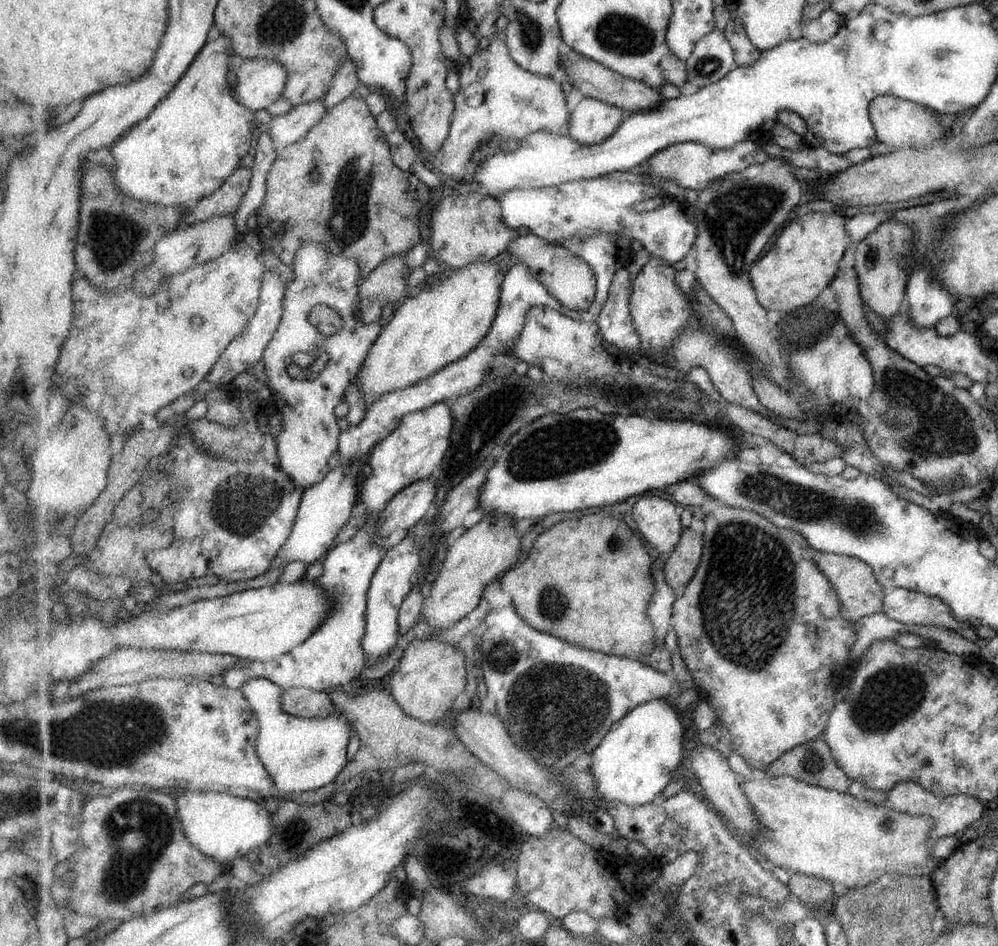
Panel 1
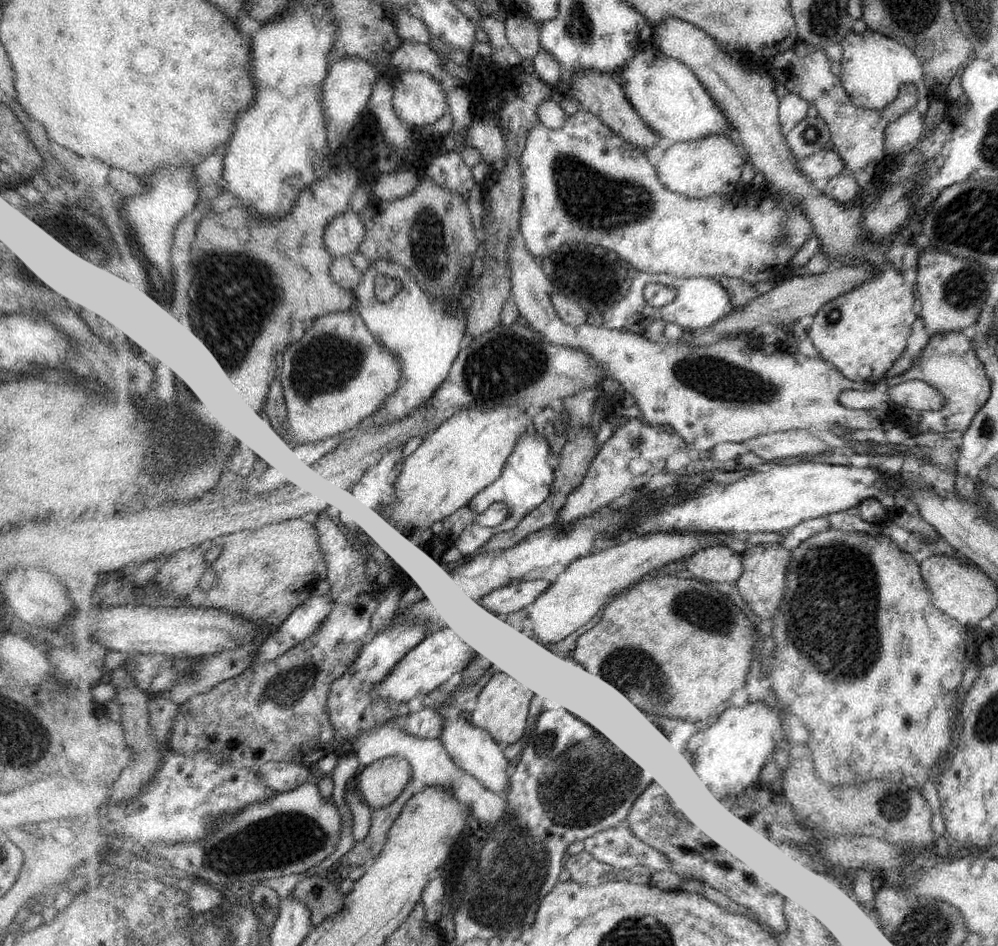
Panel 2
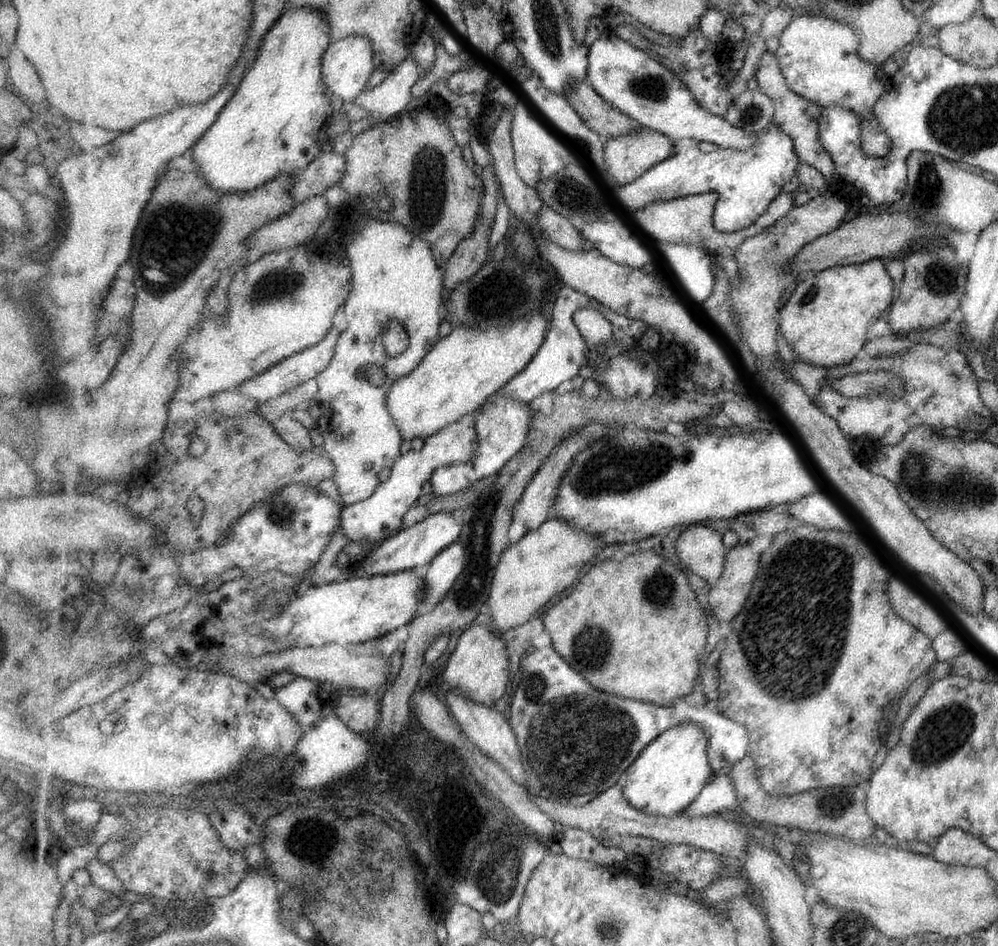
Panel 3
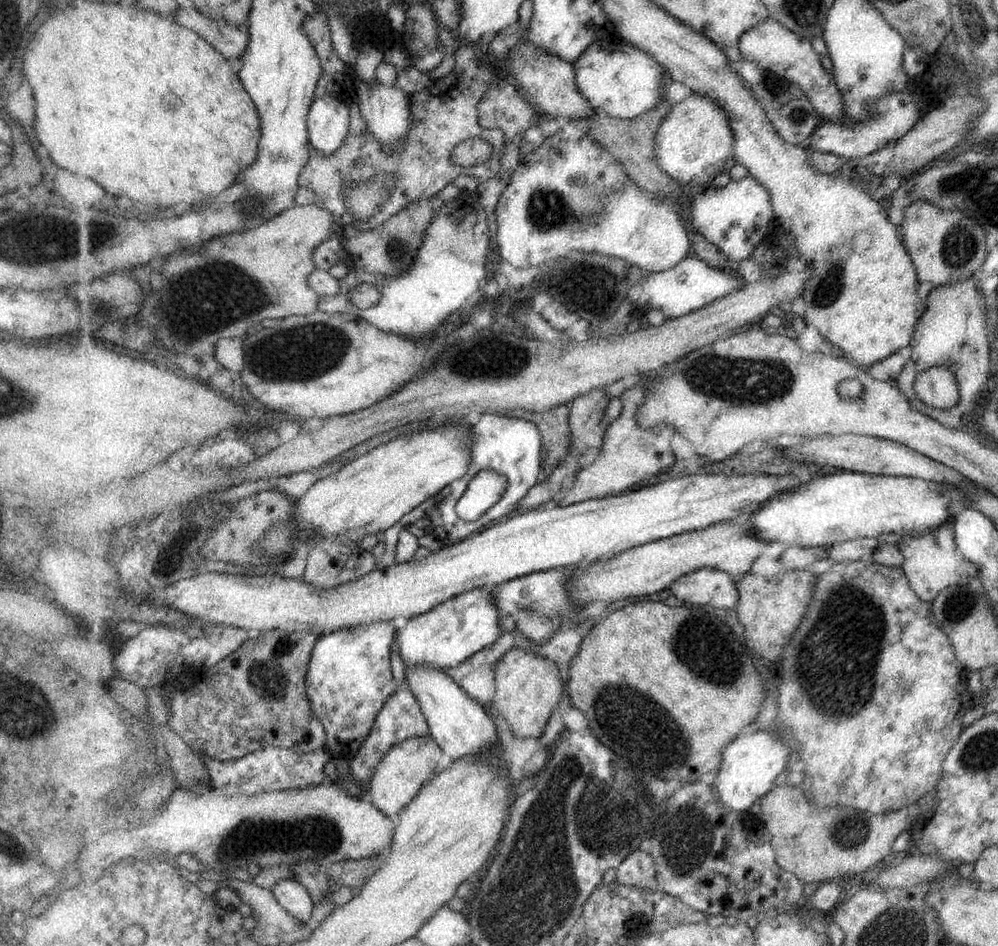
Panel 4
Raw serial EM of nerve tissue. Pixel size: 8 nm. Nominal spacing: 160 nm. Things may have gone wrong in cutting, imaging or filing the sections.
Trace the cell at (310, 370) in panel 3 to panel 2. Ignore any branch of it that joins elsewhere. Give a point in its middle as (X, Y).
(305, 455)

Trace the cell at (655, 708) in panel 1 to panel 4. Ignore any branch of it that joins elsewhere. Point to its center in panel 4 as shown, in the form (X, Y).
(751, 765)

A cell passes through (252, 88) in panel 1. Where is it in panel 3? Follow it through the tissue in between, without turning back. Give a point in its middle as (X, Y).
(349, 64)

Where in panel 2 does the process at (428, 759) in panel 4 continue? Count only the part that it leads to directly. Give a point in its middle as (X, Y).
(383, 783)

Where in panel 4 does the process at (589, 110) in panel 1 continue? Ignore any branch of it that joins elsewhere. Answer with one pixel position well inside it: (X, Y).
(694, 142)

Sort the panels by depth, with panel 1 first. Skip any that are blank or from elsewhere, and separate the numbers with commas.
1, 3, 2, 4

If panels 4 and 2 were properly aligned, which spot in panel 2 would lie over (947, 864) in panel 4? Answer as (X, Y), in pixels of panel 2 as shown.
(988, 840)

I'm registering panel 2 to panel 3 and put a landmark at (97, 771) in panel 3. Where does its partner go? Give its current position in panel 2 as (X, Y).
(143, 842)

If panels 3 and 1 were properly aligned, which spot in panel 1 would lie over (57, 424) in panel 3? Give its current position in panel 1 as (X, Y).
(22, 430)

